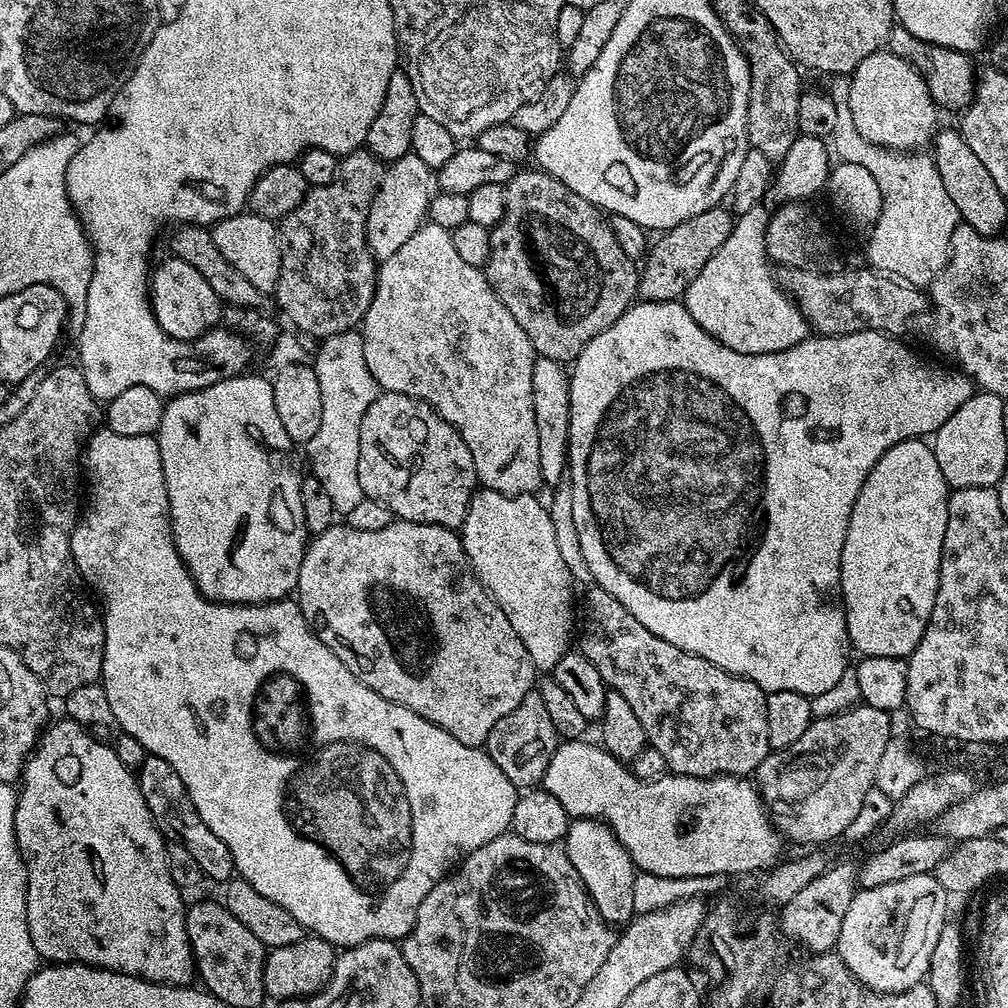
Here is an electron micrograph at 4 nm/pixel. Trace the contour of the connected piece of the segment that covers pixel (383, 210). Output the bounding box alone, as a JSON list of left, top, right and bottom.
[366,154,434,261]

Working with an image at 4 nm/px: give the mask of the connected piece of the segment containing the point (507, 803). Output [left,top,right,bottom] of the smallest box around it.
[72,426,518,950]

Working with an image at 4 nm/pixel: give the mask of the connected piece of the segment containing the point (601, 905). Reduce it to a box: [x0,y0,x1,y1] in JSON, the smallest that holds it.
[562,819,638,926]

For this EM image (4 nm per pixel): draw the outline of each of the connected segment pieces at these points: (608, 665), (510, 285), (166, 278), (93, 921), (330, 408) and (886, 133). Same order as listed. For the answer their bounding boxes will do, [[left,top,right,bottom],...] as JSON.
[[578,586,770,778],[486,170,638,362],[150,255,222,340],[14,719,196,985],[306,331,381,514],[848,50,938,151]]

